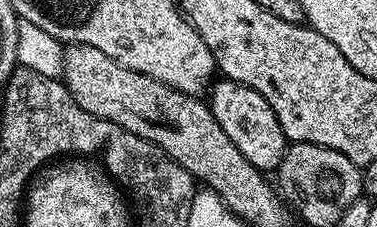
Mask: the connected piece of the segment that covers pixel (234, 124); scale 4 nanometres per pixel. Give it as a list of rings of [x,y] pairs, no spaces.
[[[221,78],[212,85],[207,103],[215,114],[215,122],[223,126],[223,134],[227,134],[227,138],[235,142],[235,150],[239,150],[239,154],[243,154],[243,158],[247,158],[251,166],[266,174],[279,167],[283,162],[287,141],[283,134],[283,126],[279,126],[279,118],[275,118],[275,110],[271,110],[263,94],[233,80]]]

